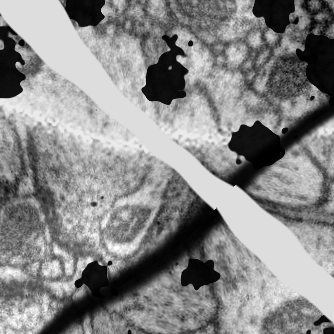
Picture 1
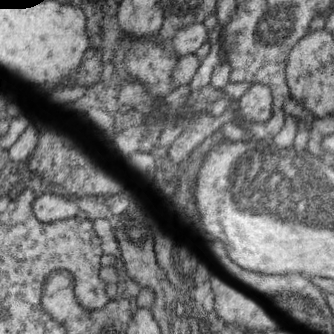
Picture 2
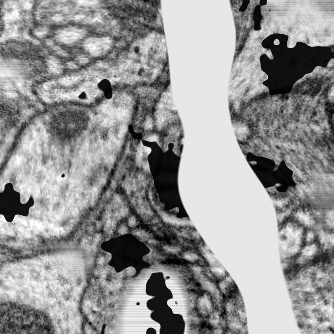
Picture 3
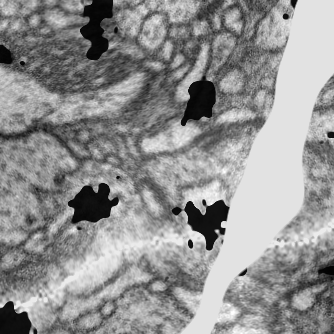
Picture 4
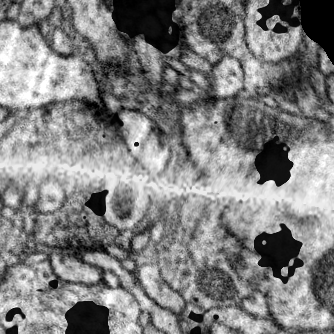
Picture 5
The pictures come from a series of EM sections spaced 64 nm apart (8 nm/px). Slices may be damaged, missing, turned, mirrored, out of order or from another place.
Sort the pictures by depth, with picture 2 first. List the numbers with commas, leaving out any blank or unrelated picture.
2, 4, 5, 3, 1

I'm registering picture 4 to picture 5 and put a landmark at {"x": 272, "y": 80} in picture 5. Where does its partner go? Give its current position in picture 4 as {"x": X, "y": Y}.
{"x": 108, "y": 25}

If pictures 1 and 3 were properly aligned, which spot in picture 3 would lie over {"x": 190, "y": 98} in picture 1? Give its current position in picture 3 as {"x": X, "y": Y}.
{"x": 132, "y": 84}

